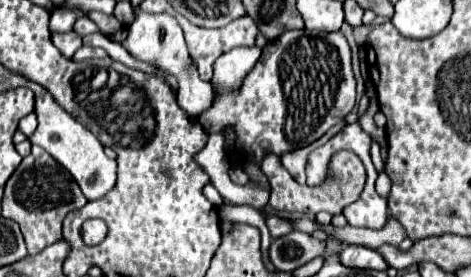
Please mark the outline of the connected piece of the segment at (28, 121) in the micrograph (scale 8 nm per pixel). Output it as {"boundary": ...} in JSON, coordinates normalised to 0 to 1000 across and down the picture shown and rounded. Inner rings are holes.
{"boundary":[[[68,404],[68,412],[59,412],[59,419],[51,419],[47,433],[42,433],[42,469],[64,498],[68,491],[68,477],[76,469],[76,455],[81,455],[81,440],[76,440],[76,412]]]}

